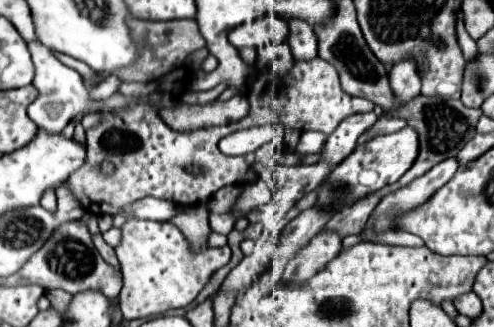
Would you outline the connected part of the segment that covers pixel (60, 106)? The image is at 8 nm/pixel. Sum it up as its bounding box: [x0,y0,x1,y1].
[27,41,105,133]

